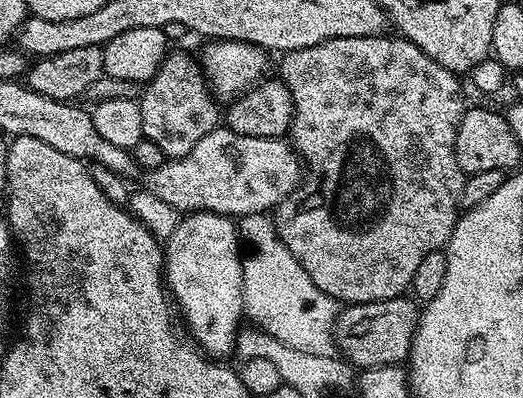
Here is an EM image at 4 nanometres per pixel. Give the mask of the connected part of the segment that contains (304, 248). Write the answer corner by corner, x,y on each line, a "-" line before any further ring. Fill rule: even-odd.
389,34
369,35
368,37
336,37
325,39
320,45
305,47
299,51
288,51
281,56
282,72
280,78
292,93
294,119
290,122
289,142
304,164
304,174
298,188
279,203
273,212
274,228
278,236
292,249
292,257
304,265
308,277
324,293
337,299
339,304
371,303
396,299
407,294
416,268
428,253
443,250
460,218
462,190
467,175
456,161
456,129
460,129
462,115
466,112
468,100
462,96
462,83
455,72
444,69
428,53
424,53
412,41
401,37
389,39

